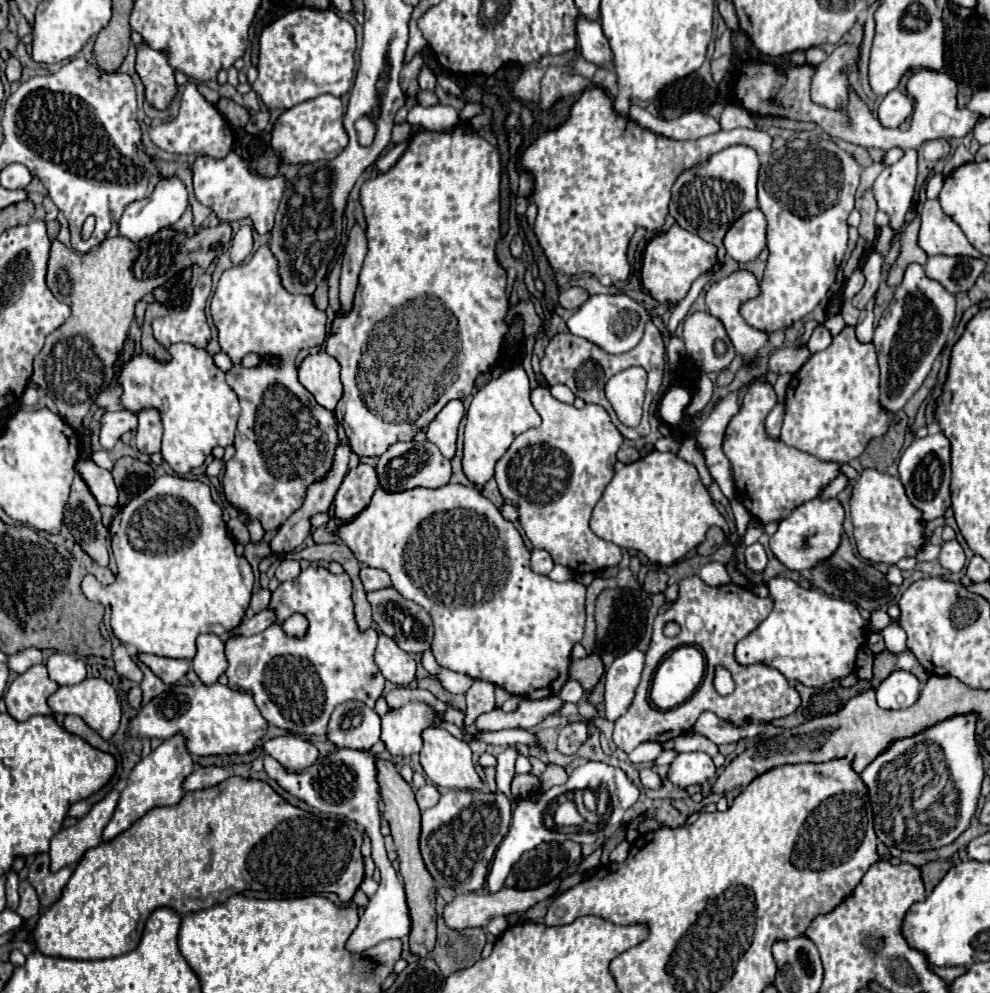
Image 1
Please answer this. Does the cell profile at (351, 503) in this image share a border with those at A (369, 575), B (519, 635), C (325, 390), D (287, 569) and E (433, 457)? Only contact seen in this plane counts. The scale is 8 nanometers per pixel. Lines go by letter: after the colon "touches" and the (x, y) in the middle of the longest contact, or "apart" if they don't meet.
A: apart
B: touches (362, 509)
C: apart
D: apart
E: touches (376, 473)

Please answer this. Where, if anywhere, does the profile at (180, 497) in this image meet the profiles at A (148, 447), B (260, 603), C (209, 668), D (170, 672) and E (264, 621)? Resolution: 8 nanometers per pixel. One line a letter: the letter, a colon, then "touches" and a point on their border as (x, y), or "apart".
A: apart
B: touches (247, 606)
C: touches (204, 633)
D: touches (163, 656)
E: touches (235, 626)

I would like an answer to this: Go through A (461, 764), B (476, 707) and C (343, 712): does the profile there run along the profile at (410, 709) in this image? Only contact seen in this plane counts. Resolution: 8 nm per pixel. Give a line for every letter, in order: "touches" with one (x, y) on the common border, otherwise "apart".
A: touches (421, 737)
B: apart
C: touches (380, 728)

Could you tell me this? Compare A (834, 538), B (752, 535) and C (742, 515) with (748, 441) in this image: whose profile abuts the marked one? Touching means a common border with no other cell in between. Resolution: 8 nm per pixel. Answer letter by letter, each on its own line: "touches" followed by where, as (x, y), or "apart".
A: touches (797, 507)
B: touches (757, 520)
C: touches (743, 506)

